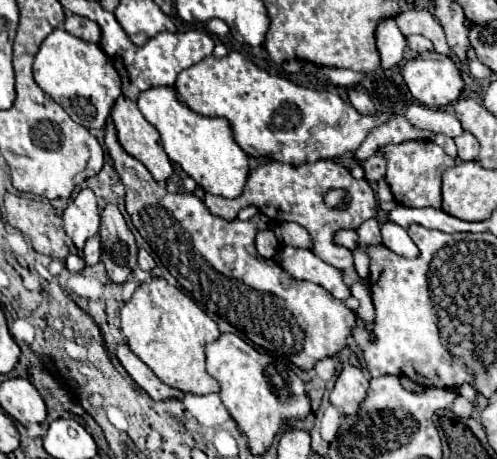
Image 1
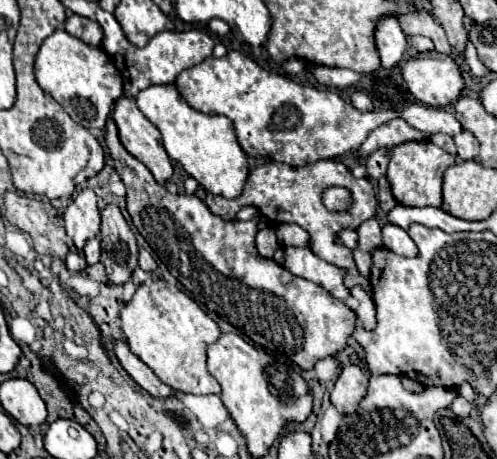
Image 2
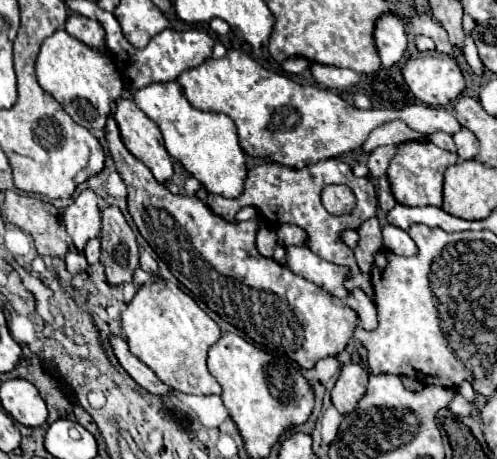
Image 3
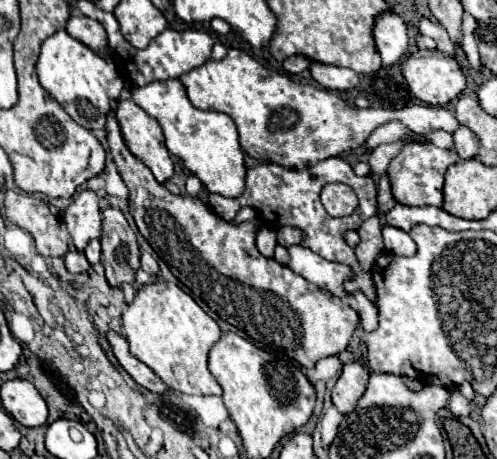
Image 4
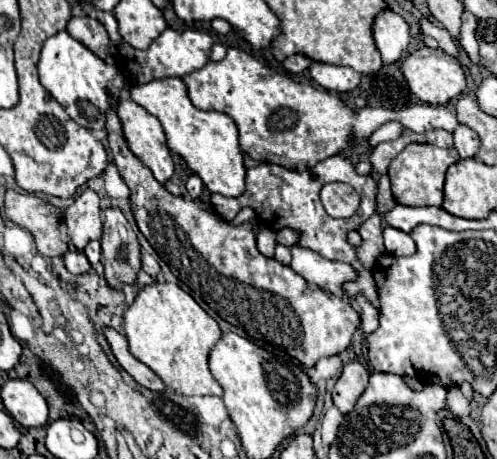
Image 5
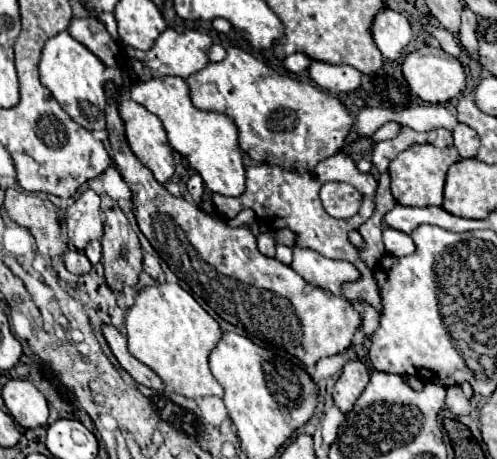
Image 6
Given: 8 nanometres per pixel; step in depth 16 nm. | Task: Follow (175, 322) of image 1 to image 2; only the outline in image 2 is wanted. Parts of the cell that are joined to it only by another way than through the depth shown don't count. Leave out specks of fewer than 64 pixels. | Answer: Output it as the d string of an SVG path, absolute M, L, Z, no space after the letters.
M166 280L144 282L120 312L130 352L164 384L184 394L220 394L220 384L206 370L206 350L220 338L218 324L180 288Z

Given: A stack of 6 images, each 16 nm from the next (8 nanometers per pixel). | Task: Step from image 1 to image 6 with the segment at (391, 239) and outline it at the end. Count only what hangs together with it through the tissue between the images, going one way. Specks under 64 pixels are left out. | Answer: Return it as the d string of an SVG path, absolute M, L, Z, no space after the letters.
M394 228L384 230L384 246L388 256L408 256L414 252L412 238L404 232L396 232Z

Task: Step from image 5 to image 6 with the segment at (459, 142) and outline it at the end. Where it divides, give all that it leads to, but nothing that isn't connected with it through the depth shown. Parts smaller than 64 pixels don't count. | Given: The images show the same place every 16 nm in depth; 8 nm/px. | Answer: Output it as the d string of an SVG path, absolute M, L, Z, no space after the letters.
M458 122L458 126L454 128L454 146L458 148L462 158L474 158L480 148L480 138L468 124Z

